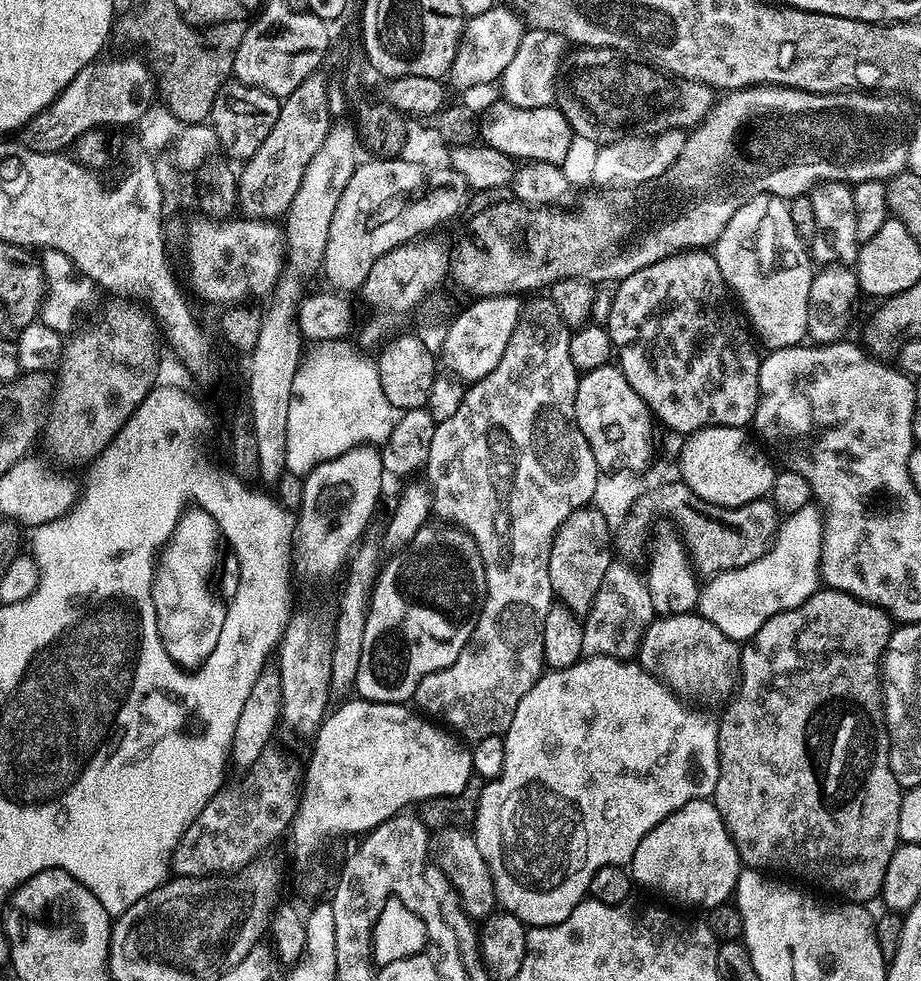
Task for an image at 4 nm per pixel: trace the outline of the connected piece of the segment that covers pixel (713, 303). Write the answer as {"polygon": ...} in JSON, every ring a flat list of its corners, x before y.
{"polygon":[[708,250,676,252,630,274,615,288,606,319,614,356,617,361,620,359,620,373,626,382,630,382,638,398,646,402,653,417,659,423,661,420,670,431,683,434,706,427,744,428,751,425,760,401,762,356,756,353,757,345,730,299,730,289,724,283,722,270,718,270,715,255]]}

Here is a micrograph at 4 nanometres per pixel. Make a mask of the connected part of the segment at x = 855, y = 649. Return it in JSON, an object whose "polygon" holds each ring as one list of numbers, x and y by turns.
{"polygon":[[824,586,796,608,774,614,774,618,762,622,758,634,750,637,741,647,738,687,730,703,723,709,724,717,718,720,716,729,720,769,714,803,744,868,779,874,793,881,805,880,816,888,825,888,826,891,833,892,836,895,833,897,843,898,848,902,869,902,868,900,875,901,879,897,880,887,886,878,886,866,890,866,894,850,902,843,898,834,898,810,902,789,890,770,885,753,876,752,875,746,872,745,872,732,881,731,884,722,882,661,893,631,892,617,881,608,857,600,849,592,839,592,836,588]]}

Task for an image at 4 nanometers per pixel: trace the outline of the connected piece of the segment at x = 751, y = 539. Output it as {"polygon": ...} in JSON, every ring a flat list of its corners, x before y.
{"polygon":[[679,482,657,484,634,502,625,521,614,532,614,548,621,557,635,562,648,544,648,531,655,520,665,516,676,523,679,539,687,551,691,566,701,577,711,578,719,572,750,566,772,545,778,527,778,513,771,499,754,500,737,508,723,508,704,501,690,488]]}

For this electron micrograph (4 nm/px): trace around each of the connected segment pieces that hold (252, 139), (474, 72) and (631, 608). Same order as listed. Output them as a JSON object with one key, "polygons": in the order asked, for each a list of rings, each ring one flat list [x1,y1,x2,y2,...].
{"polygons":[[[239,82,224,84,222,90,218,90,218,98,214,98,210,117,212,131,216,133,216,143,222,149,223,155,232,162,249,160,258,150,258,146,266,142,266,134,274,130,280,106,281,101,266,90,258,90,254,86]],[[511,7,488,8,476,17,469,19,464,25,464,33,460,35,460,45,452,63,450,81,456,88,480,88,483,84,499,81,504,75,506,66,514,54,518,54,518,42,522,42,525,25,512,11]],[[613,562,606,570,606,578,602,578,598,594,594,594,592,608,582,620,585,657,612,656,615,660,628,662,639,653,644,632,652,625,657,613,651,605,647,583,630,567,626,562]]]}

